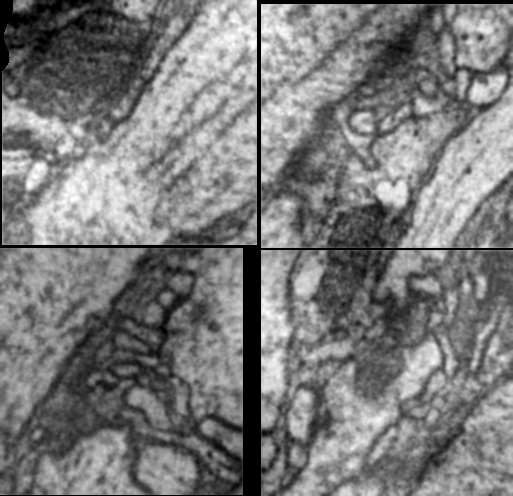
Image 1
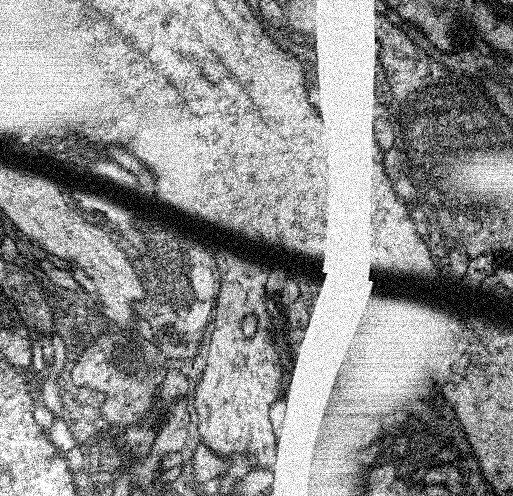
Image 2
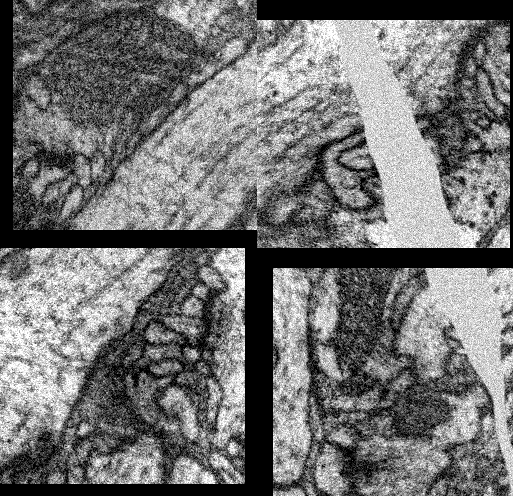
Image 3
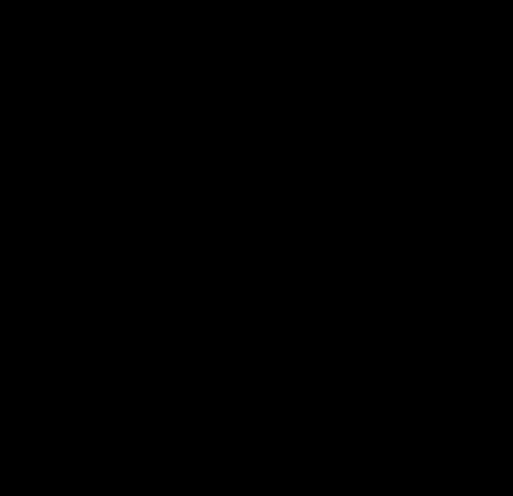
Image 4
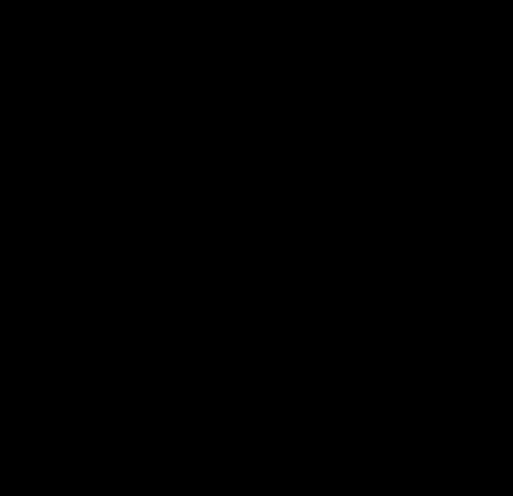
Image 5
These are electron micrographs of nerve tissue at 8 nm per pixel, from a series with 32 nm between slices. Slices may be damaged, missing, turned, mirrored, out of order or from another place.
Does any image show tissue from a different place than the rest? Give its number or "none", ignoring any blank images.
none

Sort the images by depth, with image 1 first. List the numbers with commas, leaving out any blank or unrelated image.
1, 3, 2

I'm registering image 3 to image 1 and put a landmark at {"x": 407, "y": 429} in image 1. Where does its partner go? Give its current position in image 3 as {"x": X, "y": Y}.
{"x": 460, "y": 475}

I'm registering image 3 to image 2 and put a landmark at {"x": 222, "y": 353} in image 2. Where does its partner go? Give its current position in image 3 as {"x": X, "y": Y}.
{"x": 293, "y": 394}

